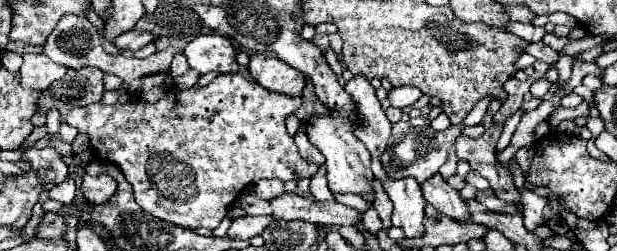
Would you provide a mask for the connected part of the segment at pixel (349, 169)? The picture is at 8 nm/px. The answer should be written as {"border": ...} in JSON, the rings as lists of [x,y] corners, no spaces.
{"border":[[[317,116],[311,120],[307,126],[307,136],[309,142],[319,148],[319,152],[327,158],[325,166],[329,172],[329,190],[335,194],[359,194],[363,196],[365,192],[373,192],[371,180],[373,172],[369,168],[371,164],[371,154],[361,144],[361,140],[353,134],[353,128],[349,128],[349,120],[343,118],[333,118],[333,116]]]}

